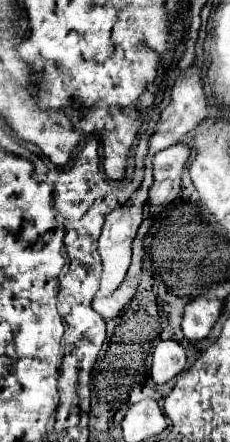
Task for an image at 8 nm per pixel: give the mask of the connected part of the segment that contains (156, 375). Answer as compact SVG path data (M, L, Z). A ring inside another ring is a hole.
M174 340L158 342L152 354L152 380L156 384L166 384L176 378L186 368L186 352Z

